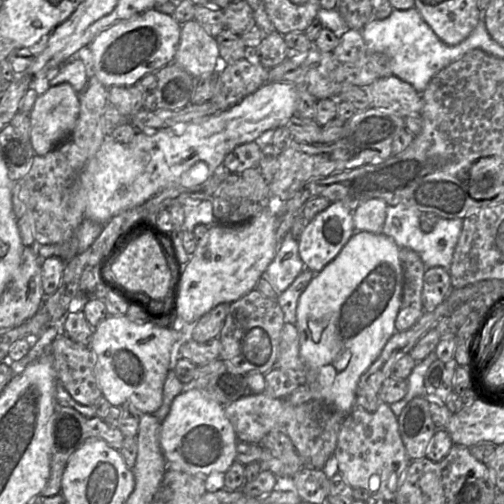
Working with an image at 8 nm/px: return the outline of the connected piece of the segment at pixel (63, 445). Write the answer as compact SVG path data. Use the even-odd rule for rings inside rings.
M56 404L54 410L54 445L51 458L50 477L48 482L41 492L43 498L52 497L61 494L62 477L71 455L79 449L88 438L101 438L111 447L119 450L122 447L125 436L119 428L110 427L103 419L95 416L87 418L71 407Z

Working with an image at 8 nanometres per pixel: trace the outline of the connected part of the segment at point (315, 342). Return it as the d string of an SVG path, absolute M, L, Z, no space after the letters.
M356 231L339 254L319 273L316 272L300 295L295 326L299 333L300 354L306 365L306 385L315 401L347 415L356 407L360 377L379 357L396 332L395 321L402 302L403 271L399 247L384 234Z

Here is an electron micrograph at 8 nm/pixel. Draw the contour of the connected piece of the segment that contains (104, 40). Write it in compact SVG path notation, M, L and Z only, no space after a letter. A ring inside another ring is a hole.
M151 8L102 31L88 46L97 78L108 89L129 87L138 84L147 74L171 64L179 45L181 26L173 16Z

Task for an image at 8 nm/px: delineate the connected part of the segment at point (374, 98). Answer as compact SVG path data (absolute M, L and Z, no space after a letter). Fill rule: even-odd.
M396 76L379 78L361 88L367 93L373 108L386 109L402 118L421 114L422 95Z

